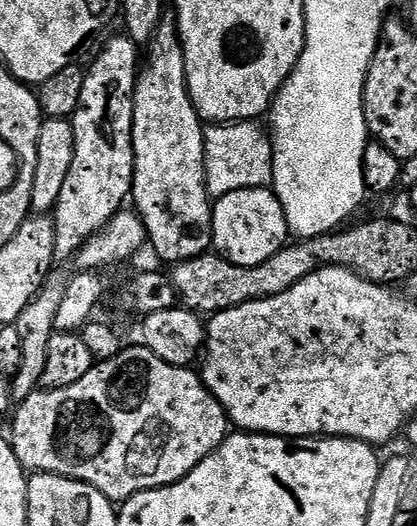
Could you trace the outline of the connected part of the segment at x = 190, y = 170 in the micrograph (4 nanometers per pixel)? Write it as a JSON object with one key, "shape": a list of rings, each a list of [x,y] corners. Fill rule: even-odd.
{"shape":[[[160,23],[157,31],[153,35],[151,44],[145,53],[145,64],[135,82],[135,102],[133,103],[133,151],[135,152],[135,174],[131,184],[131,197],[135,205],[134,212],[139,214],[143,220],[143,226],[147,232],[147,240],[150,248],[155,248],[155,253],[163,261],[178,263],[188,261],[194,257],[200,257],[202,253],[208,252],[212,248],[211,244],[211,211],[213,208],[212,198],[207,195],[207,172],[203,164],[205,163],[205,125],[199,113],[195,109],[195,104],[191,101],[191,93],[187,89],[187,76],[185,75],[185,59],[183,58],[183,45],[179,41],[179,30],[174,24]]]}

